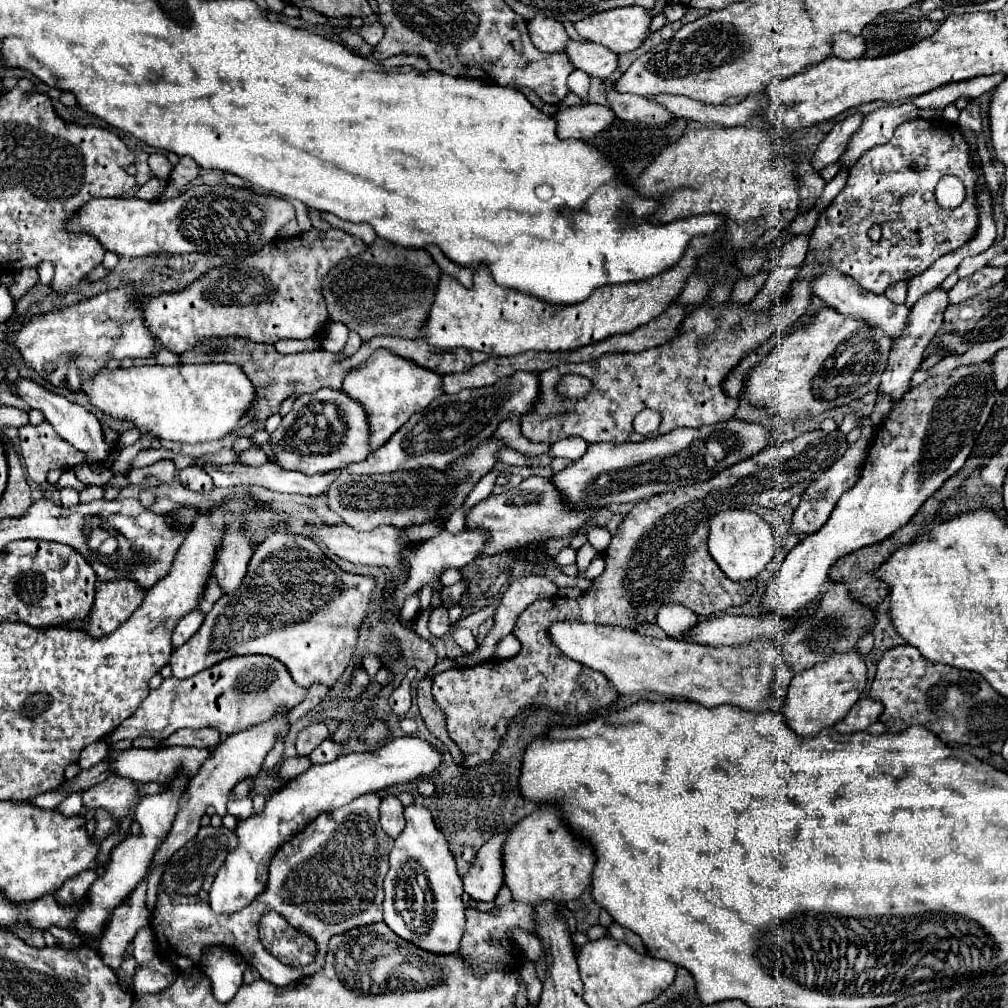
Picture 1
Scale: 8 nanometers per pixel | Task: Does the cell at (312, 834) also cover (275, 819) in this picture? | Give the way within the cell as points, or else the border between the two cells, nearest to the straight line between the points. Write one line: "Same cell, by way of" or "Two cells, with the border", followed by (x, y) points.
Two cells, with the border (268, 875), (275, 853), (287, 841), (290, 841), (295, 835), (303, 831), (321, 813), (334, 811), (355, 800)

